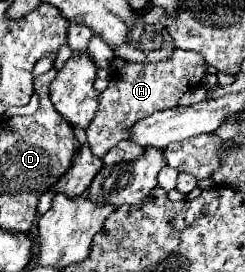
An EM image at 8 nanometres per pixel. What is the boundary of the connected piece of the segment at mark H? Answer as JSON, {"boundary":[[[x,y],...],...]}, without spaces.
{"boundary":[[[175,49],[173,57],[159,63],[129,63],[123,71],[113,73],[109,87],[101,93],[99,109],[95,113],[95,119],[91,121],[87,129],[87,139],[91,153],[99,159],[105,157],[105,153],[115,147],[119,141],[127,137],[125,129],[137,123],[139,119],[149,117],[155,111],[165,111],[169,107],[175,107],[179,97],[191,89],[195,89],[201,79],[205,77],[203,57],[199,53]]]}

